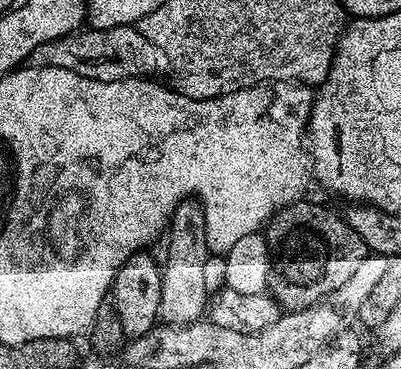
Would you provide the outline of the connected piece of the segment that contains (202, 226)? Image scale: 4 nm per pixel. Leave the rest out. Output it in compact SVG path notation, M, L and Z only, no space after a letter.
M185 199L172 212L166 230L168 258L162 261L162 303L160 321L165 325L188 325L205 316L210 300L206 289L204 269L210 254L208 248L208 219L204 208L195 199Z

